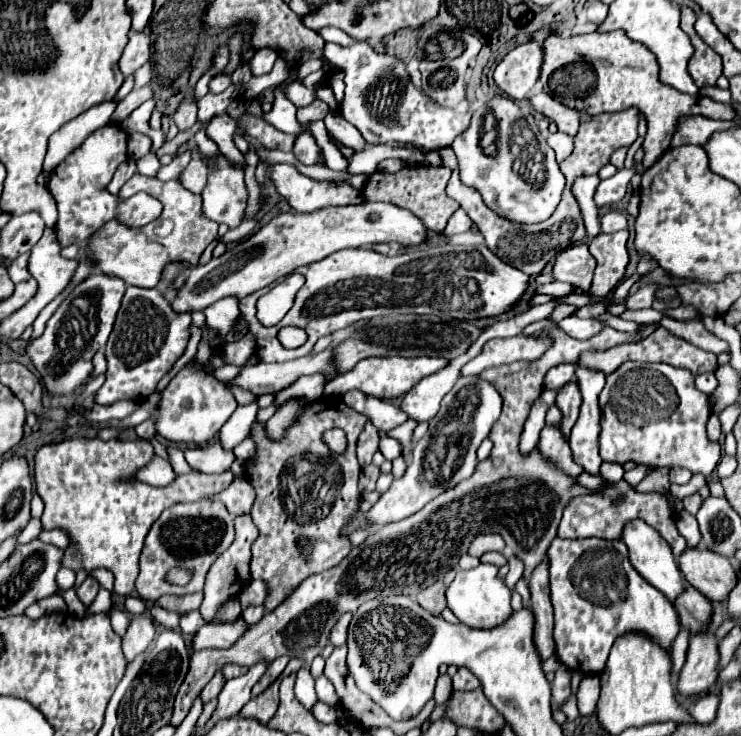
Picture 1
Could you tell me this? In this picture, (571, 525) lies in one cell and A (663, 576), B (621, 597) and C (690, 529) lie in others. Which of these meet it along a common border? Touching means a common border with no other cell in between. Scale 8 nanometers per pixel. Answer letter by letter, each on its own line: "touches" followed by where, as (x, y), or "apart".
A: touches (655, 530)
B: touches (588, 537)
C: touches (679, 531)

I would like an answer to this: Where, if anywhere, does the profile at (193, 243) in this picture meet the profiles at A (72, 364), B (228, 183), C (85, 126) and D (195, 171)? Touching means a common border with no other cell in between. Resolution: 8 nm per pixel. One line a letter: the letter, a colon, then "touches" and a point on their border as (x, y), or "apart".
A: touches (113, 275)
B: touches (202, 214)
C: apart
D: touches (187, 188)

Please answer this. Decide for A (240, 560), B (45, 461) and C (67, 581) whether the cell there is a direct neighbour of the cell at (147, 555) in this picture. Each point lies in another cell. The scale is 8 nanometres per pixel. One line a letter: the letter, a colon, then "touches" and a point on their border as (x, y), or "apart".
A: touches (220, 554)
B: touches (149, 529)
C: apart

